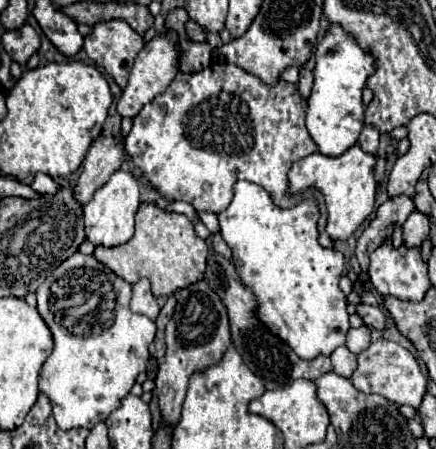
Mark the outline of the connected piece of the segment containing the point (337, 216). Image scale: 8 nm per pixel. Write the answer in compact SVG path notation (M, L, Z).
M356 143L346 153L338 157L328 157L322 153L312 153L300 161L296 161L288 173L290 179L290 193L298 193L306 187L316 187L322 191L328 207L328 225L326 231L330 237L336 239L348 239L362 223L368 219L368 215L374 211L376 203L376 179L374 179L374 165L376 155L368 155L362 151L362 147Z

